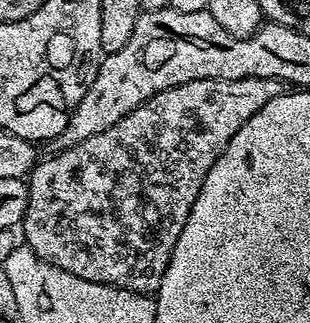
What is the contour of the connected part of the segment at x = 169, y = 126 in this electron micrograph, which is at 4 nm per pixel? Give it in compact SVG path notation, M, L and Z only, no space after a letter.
M245 78L244 80L198 80L187 82L177 88L170 88L165 92L159 92L152 96L137 110L133 110L121 122L117 122L109 130L89 138L83 144L77 144L74 148L60 151L56 160L43 159L36 163L29 177L29 206L21 225L22 239L26 247L31 248L49 263L57 265L61 270L69 274L77 274L77 278L85 278L89 282L108 284L114 288L124 288L130 292L144 294L158 293L161 286L161 278L165 278L165 270L169 266L169 258L173 258L173 246L177 246L177 238L181 238L181 230L185 230L185 222L193 210L193 202L201 194L201 186L213 170L217 158L221 158L223 151L229 146L233 134L253 118L266 104L273 102L273 98L283 95L285 85L282 80L270 80L269 78Z

